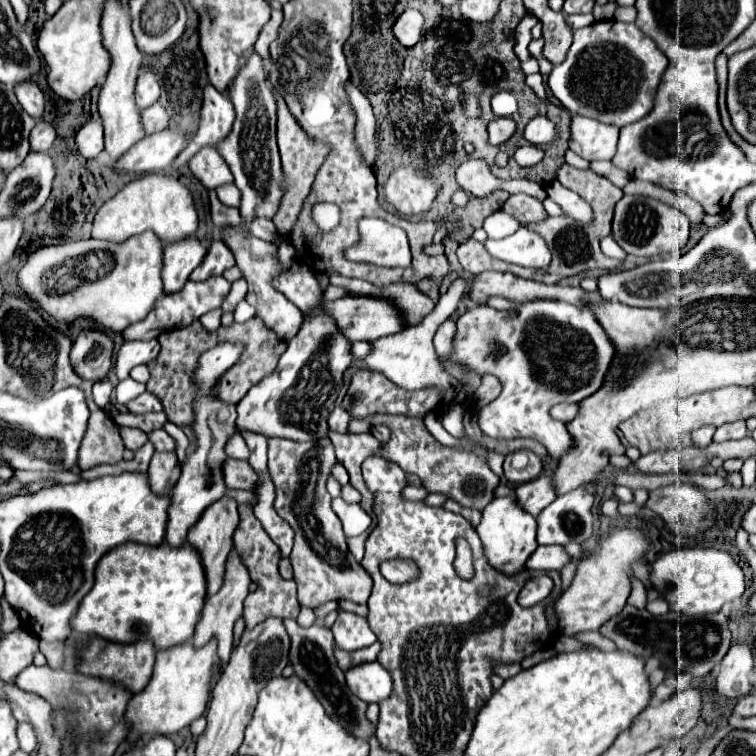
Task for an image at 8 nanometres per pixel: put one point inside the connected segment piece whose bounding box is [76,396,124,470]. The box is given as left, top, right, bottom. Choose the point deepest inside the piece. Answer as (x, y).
(102, 444)

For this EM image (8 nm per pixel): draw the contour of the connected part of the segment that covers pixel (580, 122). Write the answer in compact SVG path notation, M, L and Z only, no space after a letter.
M574 116L572 118L572 136L570 150L586 160L612 160L616 154L620 128L602 124L592 118Z

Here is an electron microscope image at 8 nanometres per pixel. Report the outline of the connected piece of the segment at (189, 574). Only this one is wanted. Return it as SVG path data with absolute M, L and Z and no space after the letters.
M128 542L110 550L96 566L96 582L84 596L72 630L96 634L114 642L152 640L158 650L192 640L206 600L206 570L200 552L184 542L182 546L146 546Z

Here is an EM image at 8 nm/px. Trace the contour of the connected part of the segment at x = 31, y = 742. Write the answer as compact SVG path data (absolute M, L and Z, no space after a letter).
M18 722L18 740L20 740L20 748L24 752L32 752L36 748L36 730L32 730L30 722Z

